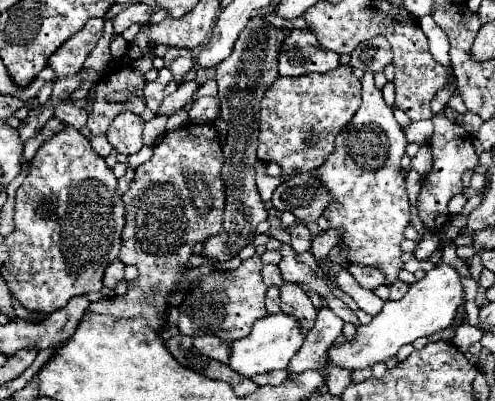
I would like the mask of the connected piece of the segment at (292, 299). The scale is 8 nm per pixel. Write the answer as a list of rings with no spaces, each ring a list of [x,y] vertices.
[[[285,284],[281,288],[281,310],[299,320],[301,330],[311,330],[317,318],[317,310],[309,296],[297,284]]]

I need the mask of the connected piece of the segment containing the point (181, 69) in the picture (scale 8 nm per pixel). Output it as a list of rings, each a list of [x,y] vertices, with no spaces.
[[[169,48],[167,54],[163,56],[165,66],[175,76],[175,82],[181,82],[181,78],[193,68],[193,64],[195,64],[193,58],[195,58],[193,50],[187,50],[187,48]]]

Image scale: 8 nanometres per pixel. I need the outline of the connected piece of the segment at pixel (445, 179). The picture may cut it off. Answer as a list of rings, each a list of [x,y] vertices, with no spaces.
[[[435,114],[431,120],[435,126],[435,132],[429,140],[429,148],[433,154],[433,166],[431,166],[431,172],[423,178],[423,186],[421,186],[421,194],[419,194],[419,216],[427,230],[439,230],[447,224],[449,200],[463,192],[461,174],[469,168],[475,168],[479,164],[479,160],[477,160],[477,154],[473,148],[471,134],[463,126],[457,126],[445,114]]]

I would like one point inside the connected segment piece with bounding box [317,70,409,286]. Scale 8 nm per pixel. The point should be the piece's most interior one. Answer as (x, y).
(364, 175)

